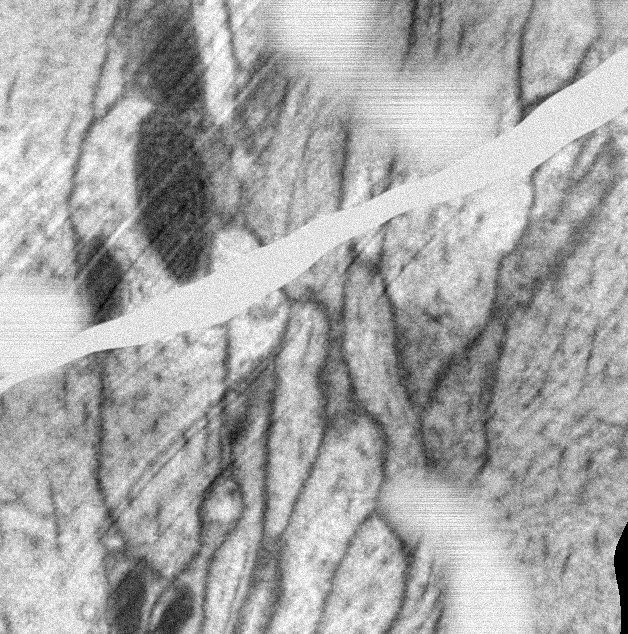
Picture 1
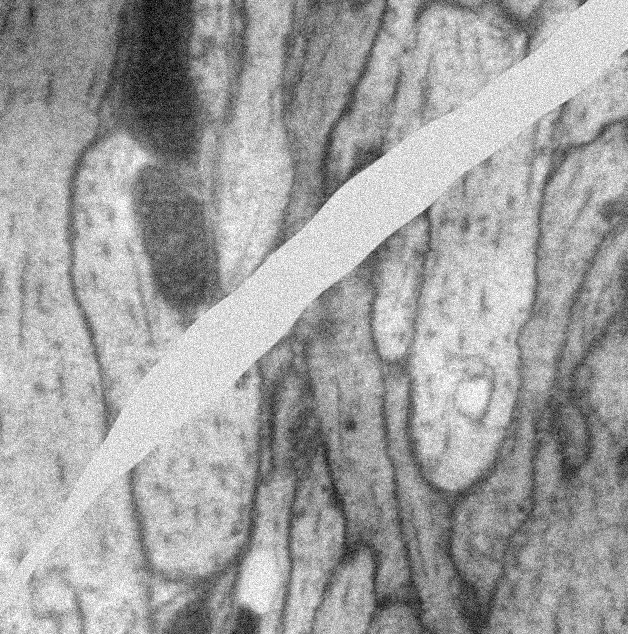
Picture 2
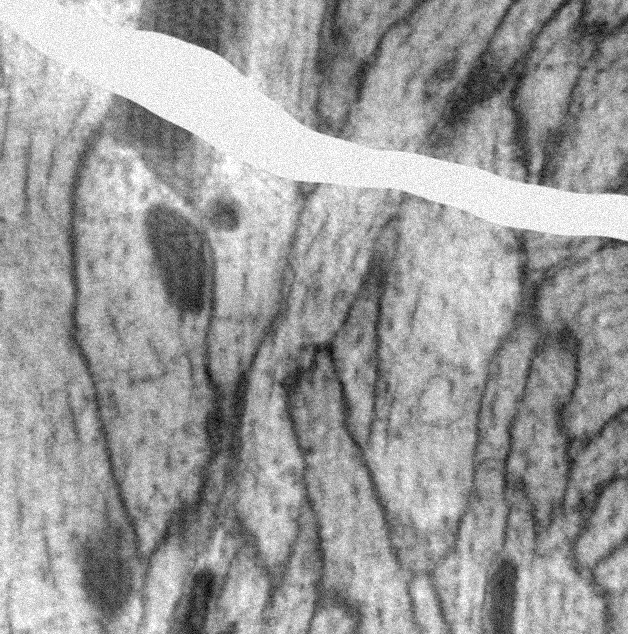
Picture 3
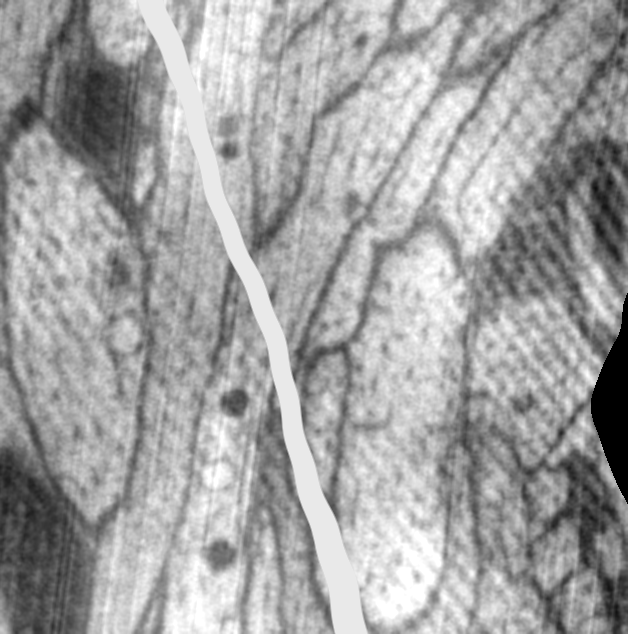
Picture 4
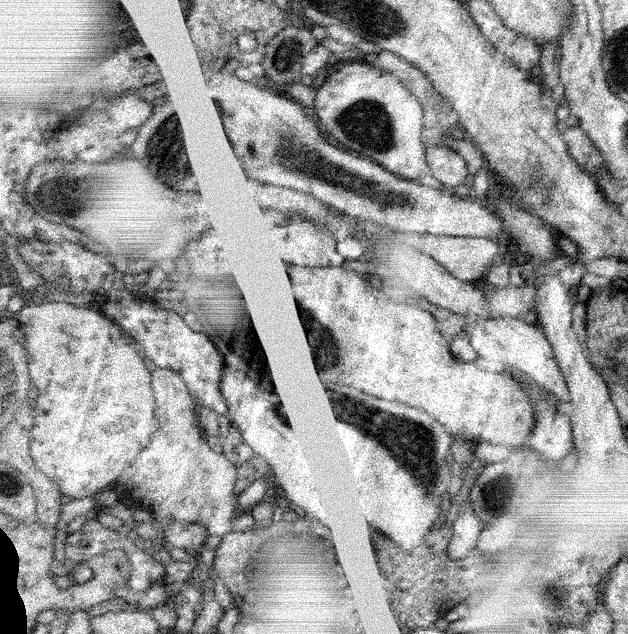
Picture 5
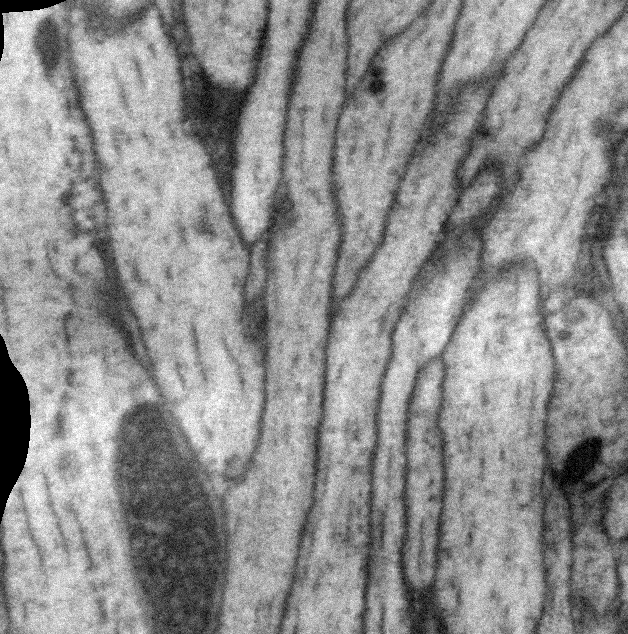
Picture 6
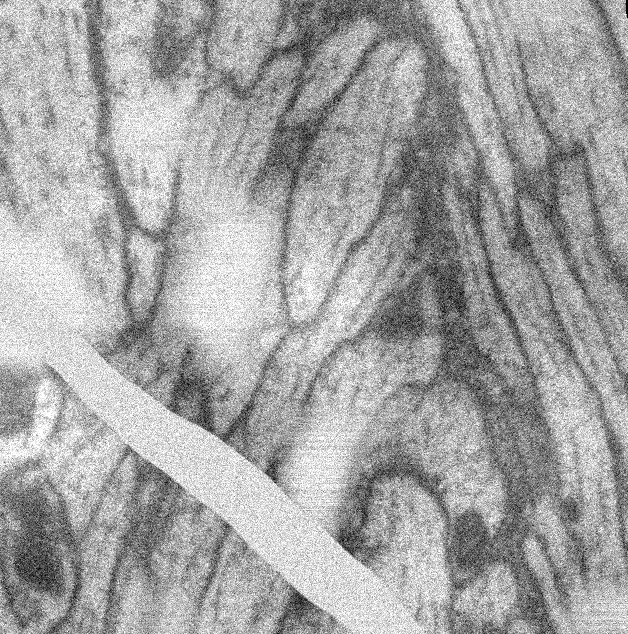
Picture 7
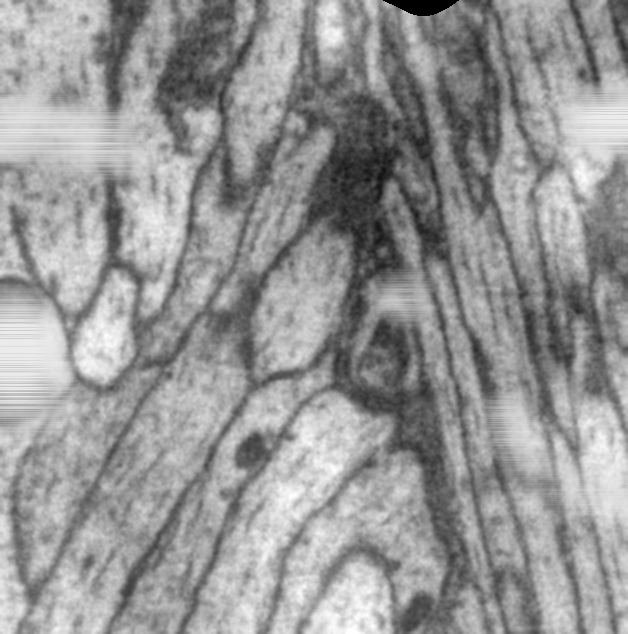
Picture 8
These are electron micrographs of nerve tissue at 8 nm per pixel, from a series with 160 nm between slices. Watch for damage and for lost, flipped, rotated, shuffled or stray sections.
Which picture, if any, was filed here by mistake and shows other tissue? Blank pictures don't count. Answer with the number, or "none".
5

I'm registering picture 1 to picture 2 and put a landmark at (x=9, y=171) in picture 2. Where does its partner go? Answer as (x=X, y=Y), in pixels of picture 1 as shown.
(x=18, y=104)

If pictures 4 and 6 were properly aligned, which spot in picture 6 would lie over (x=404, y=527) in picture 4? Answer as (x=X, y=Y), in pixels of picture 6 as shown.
(x=504, y=510)

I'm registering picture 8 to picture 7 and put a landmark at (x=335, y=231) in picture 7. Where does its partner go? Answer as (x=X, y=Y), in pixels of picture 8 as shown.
(x=323, y=263)

